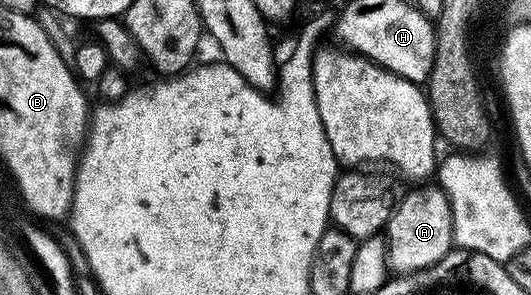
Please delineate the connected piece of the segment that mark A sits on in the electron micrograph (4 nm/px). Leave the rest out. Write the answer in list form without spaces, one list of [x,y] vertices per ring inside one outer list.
[[[439,186],[416,188],[405,196],[401,195],[386,225],[386,243],[388,267],[396,274],[428,268],[440,261],[447,252],[453,251],[452,207],[444,189]]]

